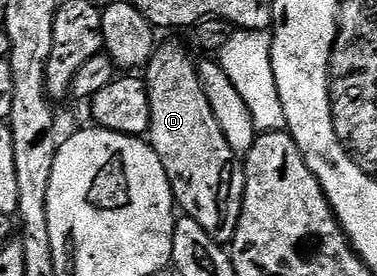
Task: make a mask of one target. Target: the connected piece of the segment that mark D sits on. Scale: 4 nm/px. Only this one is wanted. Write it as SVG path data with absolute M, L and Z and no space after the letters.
M165 42L156 47L149 57L149 65L144 67L145 87L151 100L151 124L147 141L153 151L161 157L167 180L173 189L173 201L182 215L193 218L205 229L211 240L222 244L232 243L237 231L237 221L241 215L241 201L245 191L245 168L240 157L233 153L231 144L223 136L223 128L207 104L207 92L203 92L201 78L197 75L198 63L177 42Z

